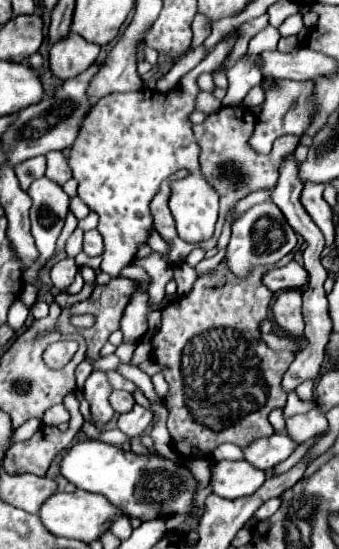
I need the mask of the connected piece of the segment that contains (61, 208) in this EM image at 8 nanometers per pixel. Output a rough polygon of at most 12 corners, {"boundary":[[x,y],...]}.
{"boundary":[[42,176],[28,196],[38,266],[24,280],[32,284],[40,262],[56,250],[70,198]]}

